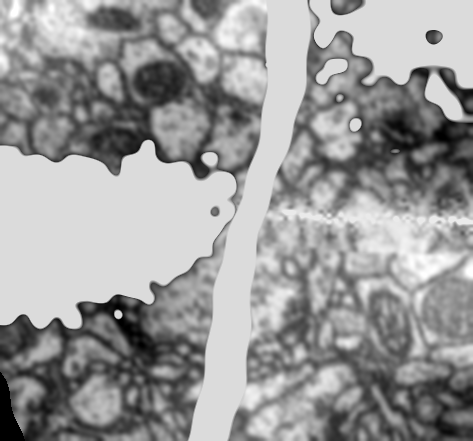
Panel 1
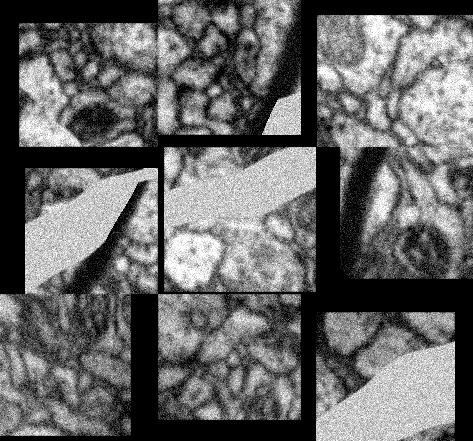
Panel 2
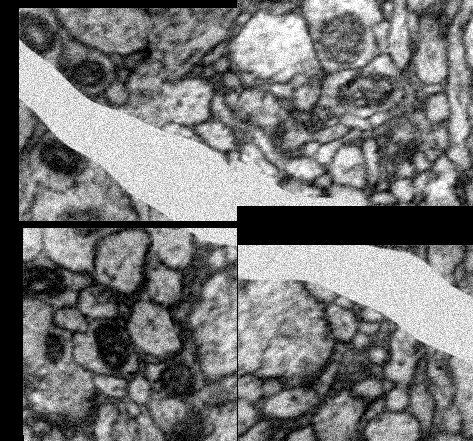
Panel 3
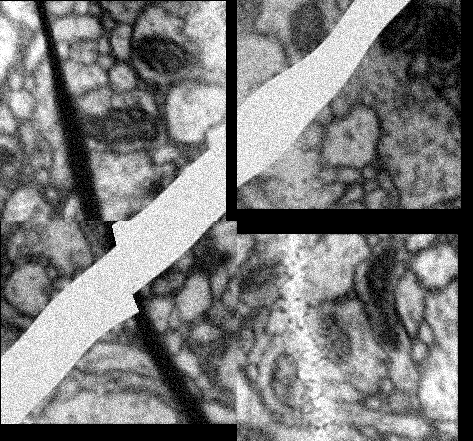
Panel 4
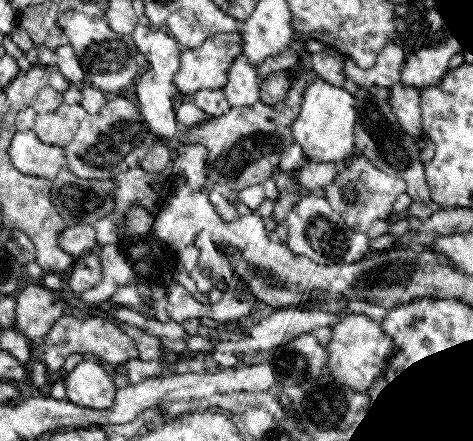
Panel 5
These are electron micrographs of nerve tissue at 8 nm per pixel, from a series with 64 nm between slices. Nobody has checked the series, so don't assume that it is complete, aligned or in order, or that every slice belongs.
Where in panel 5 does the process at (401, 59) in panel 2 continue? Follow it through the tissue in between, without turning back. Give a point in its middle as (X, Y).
(406, 103)

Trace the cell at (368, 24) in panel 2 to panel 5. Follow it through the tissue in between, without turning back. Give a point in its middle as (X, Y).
(364, 194)

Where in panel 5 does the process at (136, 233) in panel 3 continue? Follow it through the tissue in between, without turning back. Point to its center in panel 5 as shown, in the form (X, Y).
(196, 19)

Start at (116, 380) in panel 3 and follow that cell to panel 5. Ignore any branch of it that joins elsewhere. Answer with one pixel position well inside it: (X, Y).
(67, 63)

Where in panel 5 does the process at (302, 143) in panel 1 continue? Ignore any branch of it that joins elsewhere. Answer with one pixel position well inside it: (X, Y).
(244, 90)

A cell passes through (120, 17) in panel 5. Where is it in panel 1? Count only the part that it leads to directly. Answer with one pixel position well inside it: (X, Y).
(172, 30)

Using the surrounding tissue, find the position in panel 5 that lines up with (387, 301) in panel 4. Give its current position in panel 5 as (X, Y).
(390, 132)

